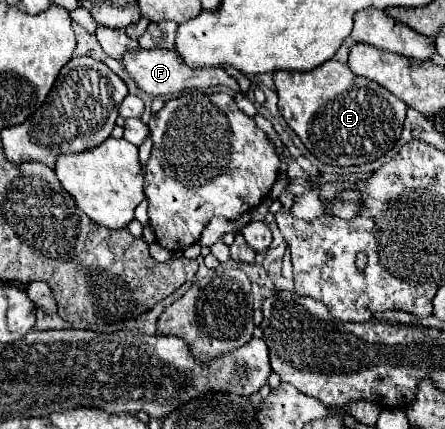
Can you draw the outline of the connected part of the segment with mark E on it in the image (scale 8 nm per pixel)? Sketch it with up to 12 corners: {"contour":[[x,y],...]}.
{"contour":[[347,64],[275,72],[279,112],[325,164],[381,158],[407,104]]}

